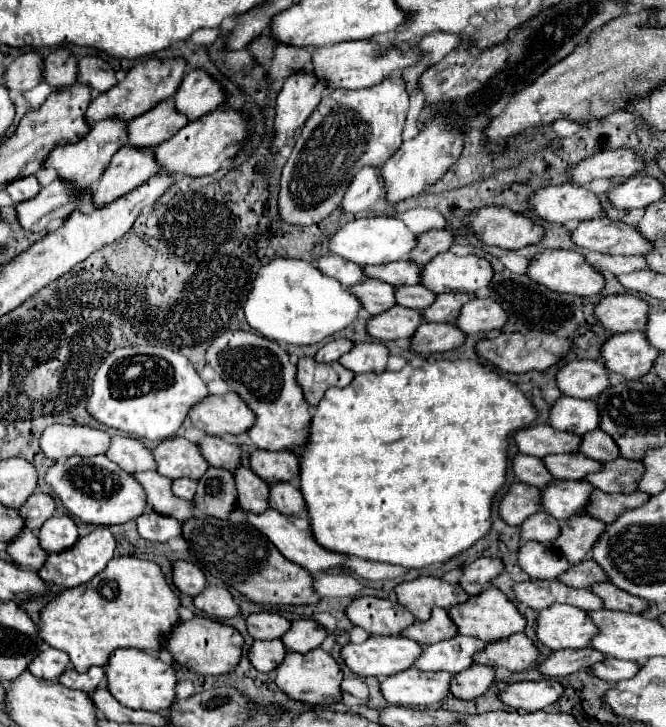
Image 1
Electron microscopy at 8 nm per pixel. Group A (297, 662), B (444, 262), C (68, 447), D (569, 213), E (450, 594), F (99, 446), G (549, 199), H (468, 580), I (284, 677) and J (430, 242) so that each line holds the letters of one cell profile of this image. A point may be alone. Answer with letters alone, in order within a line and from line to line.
A I
B
C F
D G
E
H
J

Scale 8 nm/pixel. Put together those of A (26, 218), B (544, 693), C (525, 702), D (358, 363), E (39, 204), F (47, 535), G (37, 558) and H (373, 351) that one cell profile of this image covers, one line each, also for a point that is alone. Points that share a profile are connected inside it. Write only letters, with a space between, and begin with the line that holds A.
A E
B C
D H
F
G

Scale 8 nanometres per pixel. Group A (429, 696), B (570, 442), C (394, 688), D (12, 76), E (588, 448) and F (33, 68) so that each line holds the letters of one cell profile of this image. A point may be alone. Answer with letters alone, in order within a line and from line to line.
A C
B
D F
E

